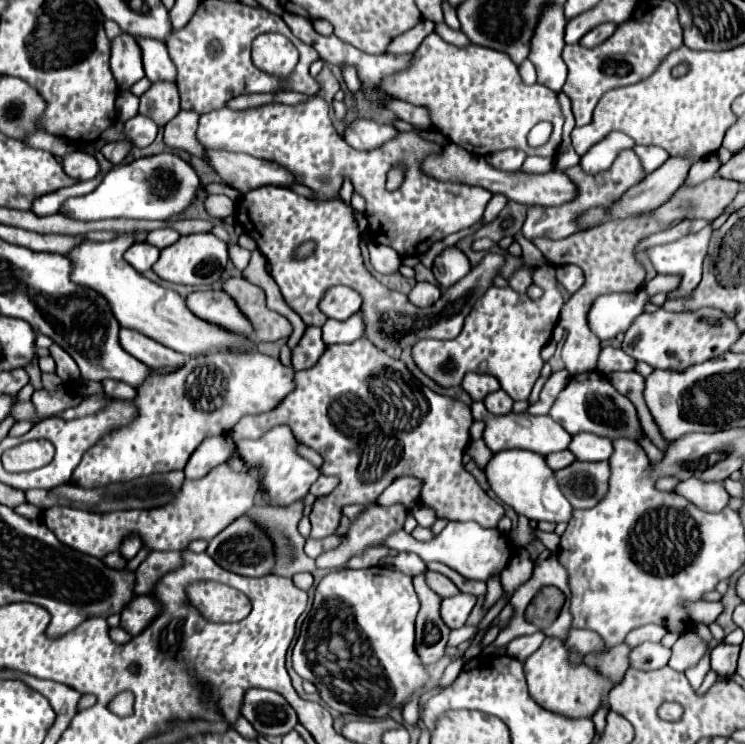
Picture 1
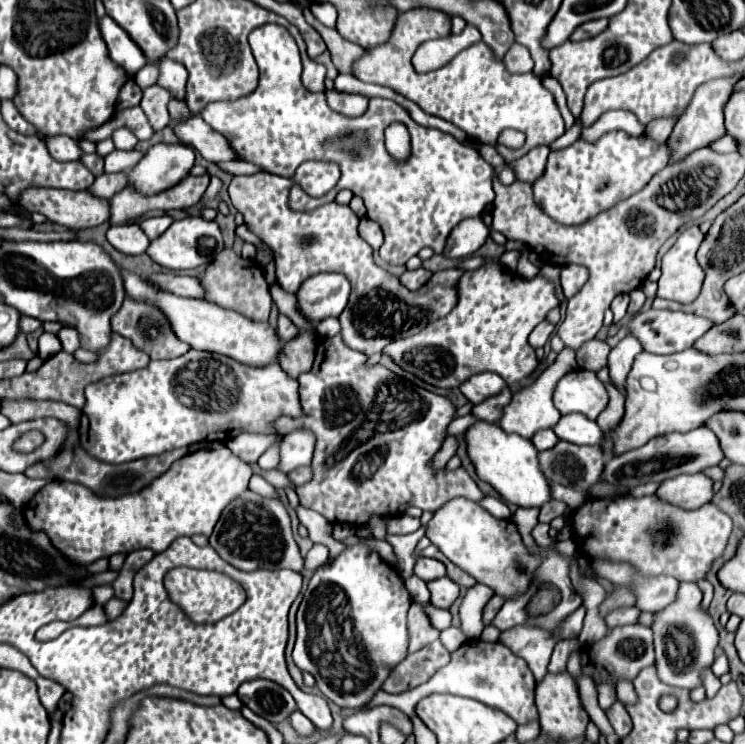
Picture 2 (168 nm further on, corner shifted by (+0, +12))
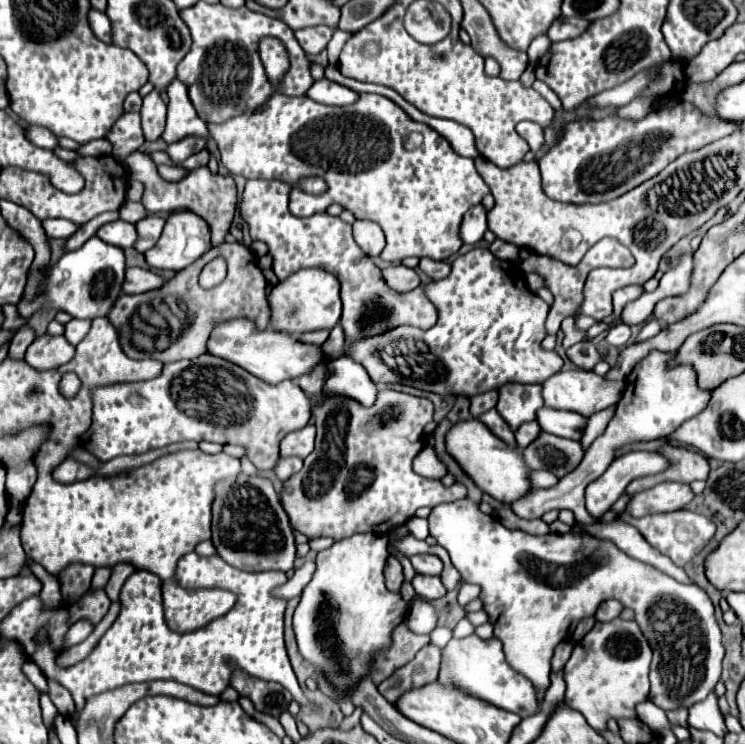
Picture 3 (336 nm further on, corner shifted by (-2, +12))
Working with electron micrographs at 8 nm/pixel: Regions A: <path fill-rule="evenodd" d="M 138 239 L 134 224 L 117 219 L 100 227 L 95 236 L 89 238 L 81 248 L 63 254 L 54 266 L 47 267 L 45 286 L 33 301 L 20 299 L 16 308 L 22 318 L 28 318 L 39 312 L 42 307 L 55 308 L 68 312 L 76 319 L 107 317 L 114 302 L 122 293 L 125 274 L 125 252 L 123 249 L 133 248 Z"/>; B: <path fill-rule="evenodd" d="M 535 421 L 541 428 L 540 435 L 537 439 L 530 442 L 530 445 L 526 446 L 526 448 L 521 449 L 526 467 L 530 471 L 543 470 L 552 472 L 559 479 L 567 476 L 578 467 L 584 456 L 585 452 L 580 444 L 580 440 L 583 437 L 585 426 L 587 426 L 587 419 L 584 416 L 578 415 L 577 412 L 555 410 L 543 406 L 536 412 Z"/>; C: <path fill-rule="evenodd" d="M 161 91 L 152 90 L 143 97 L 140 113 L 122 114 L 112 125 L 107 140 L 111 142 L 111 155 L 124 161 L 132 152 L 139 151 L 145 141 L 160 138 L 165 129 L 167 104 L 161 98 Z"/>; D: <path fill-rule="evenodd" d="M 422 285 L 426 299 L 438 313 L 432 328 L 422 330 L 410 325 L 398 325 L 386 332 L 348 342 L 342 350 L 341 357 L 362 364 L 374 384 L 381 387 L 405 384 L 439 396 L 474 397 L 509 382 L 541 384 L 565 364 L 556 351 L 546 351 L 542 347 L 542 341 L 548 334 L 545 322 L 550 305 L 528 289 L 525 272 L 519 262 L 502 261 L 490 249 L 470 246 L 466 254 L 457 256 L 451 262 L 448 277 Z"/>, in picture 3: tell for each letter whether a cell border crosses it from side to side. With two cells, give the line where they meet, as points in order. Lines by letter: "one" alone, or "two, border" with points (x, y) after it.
A: two, border (95, 236), (106, 243), (117, 245), (122, 249)
B: two, border (541, 431), (560, 436), (579, 441)
C: two, border (139, 113), (140, 127), (145, 140)
D: one

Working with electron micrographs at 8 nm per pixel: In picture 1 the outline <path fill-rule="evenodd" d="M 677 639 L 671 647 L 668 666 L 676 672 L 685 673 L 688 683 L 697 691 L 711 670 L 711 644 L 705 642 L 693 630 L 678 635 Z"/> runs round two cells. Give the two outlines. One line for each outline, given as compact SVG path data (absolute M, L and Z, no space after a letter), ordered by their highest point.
M687 631L686 634L678 635L678 640L671 647L668 666L676 672L686 673L700 663L700 659L711 652L711 644L705 642L696 631Z
M705 655L704 658L700 659L700 663L693 668L689 668L686 670L686 678L688 679L688 683L692 685L692 689L697 691L702 681L704 681L704 677L708 675L709 670L711 670L711 662L709 655Z

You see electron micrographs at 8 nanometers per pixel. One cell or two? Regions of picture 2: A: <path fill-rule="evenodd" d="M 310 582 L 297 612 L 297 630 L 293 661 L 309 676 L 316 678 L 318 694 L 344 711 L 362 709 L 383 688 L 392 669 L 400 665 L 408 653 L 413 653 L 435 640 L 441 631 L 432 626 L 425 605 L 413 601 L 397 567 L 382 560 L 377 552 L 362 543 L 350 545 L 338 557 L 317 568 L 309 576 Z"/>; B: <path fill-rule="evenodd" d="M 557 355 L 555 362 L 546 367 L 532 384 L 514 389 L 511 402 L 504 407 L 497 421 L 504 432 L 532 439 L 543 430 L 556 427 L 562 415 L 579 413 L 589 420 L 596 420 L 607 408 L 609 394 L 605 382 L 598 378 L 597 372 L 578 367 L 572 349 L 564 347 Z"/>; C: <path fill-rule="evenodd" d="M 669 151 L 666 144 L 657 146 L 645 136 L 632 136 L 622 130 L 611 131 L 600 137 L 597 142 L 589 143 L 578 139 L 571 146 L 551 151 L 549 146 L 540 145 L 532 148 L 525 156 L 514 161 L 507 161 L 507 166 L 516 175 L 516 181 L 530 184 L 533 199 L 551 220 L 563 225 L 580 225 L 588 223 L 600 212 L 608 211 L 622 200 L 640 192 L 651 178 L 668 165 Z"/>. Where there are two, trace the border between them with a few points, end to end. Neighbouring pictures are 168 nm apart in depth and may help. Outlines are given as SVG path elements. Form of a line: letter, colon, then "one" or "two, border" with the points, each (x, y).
A: two, border (413, 601), (407, 609), (406, 615), (408, 652)
B: two, border (579, 367), (572, 368), (555, 385), (552, 403), (562, 414)
C: two, border (550, 150), (543, 173), (534, 183), (530, 184)

